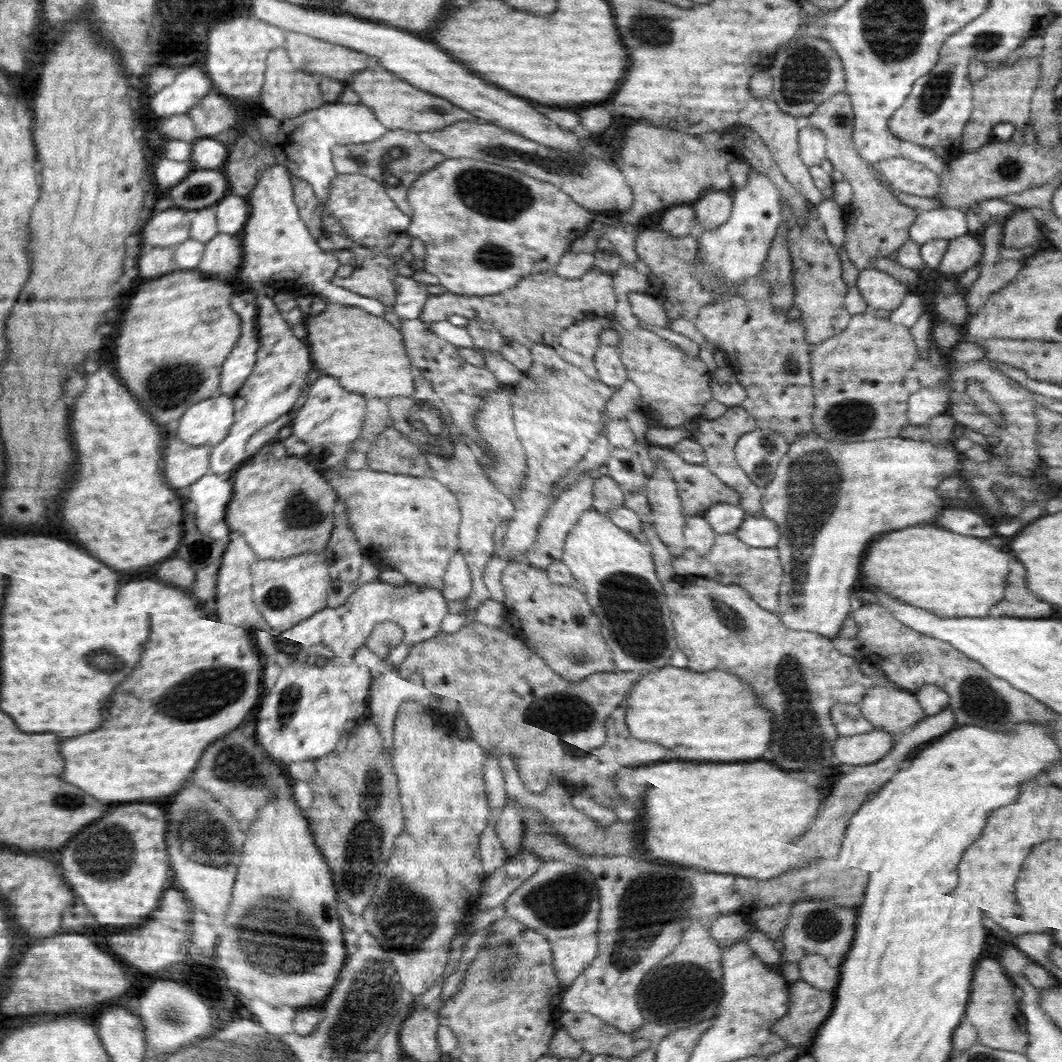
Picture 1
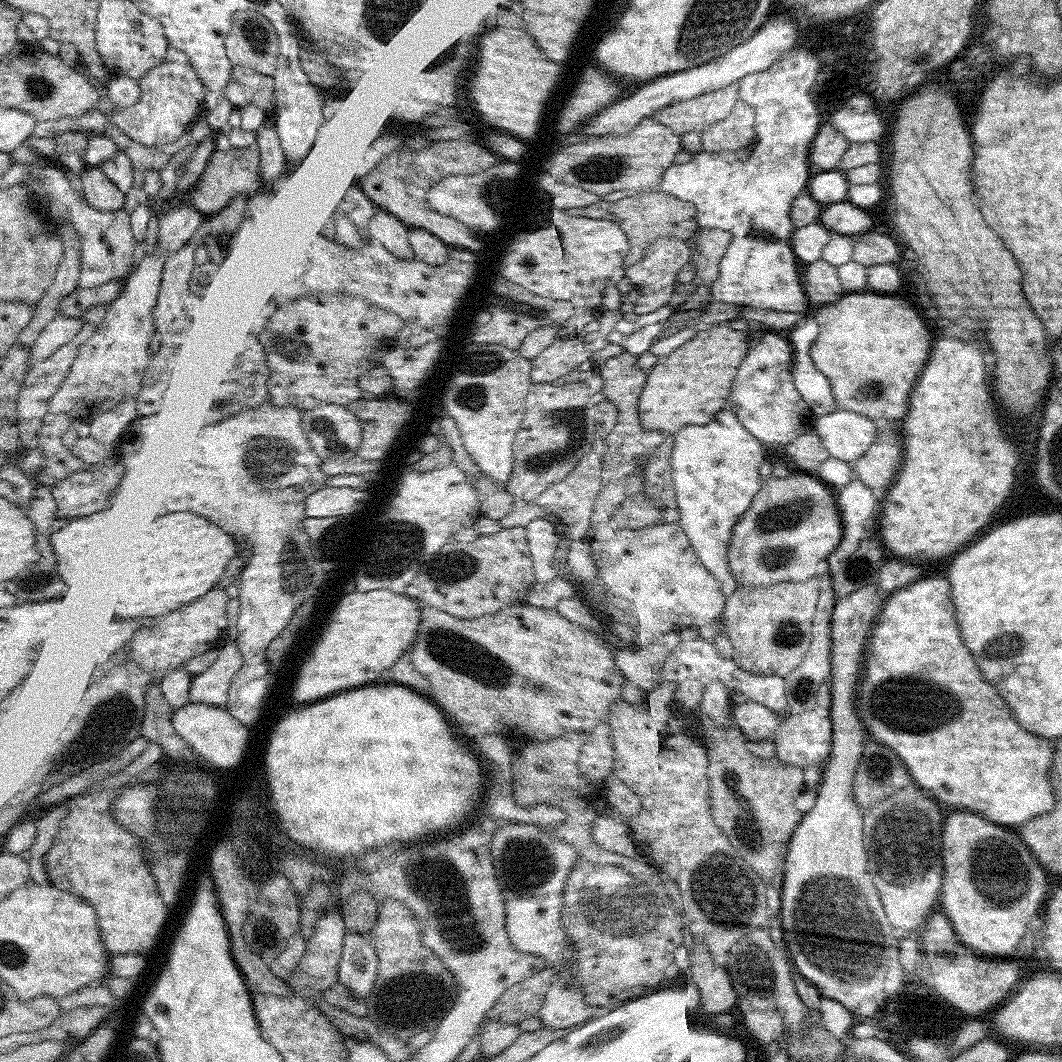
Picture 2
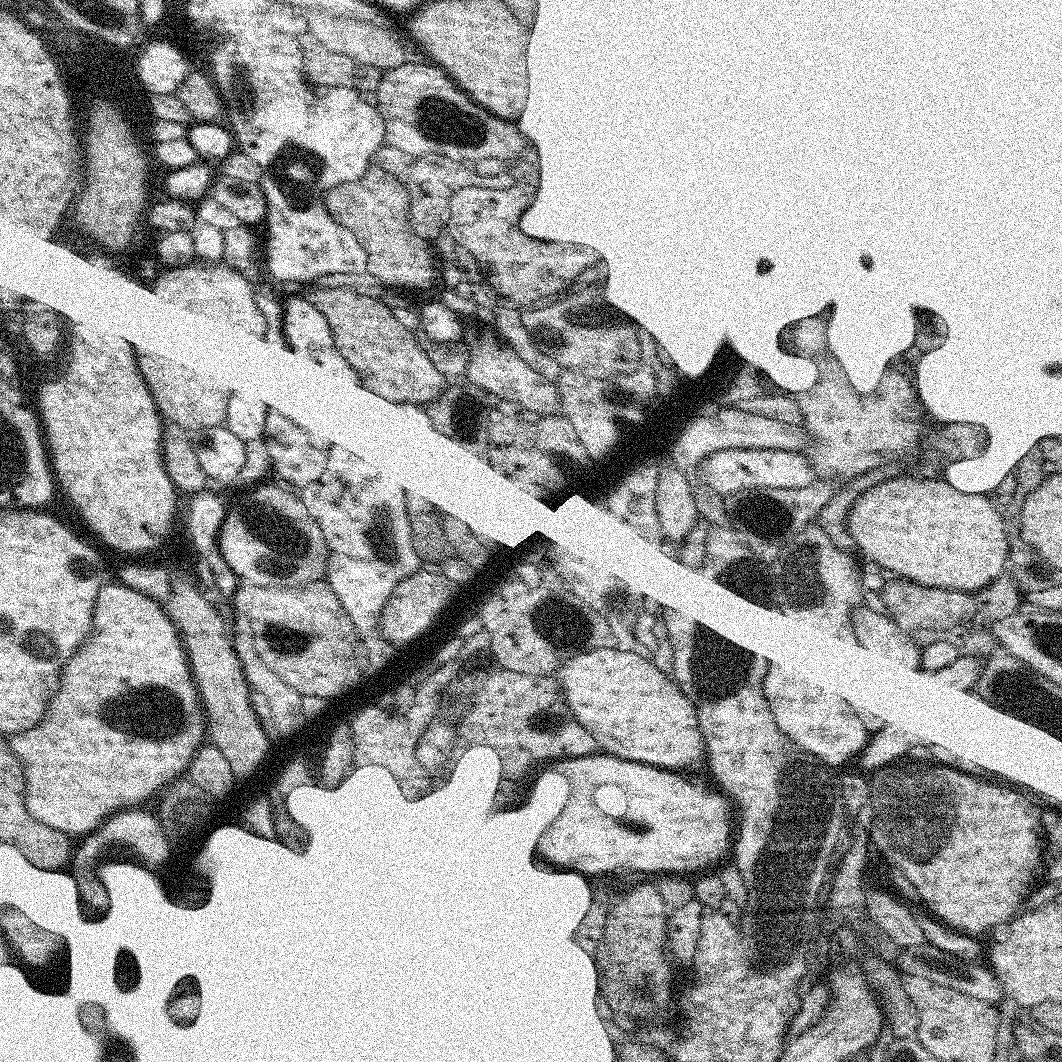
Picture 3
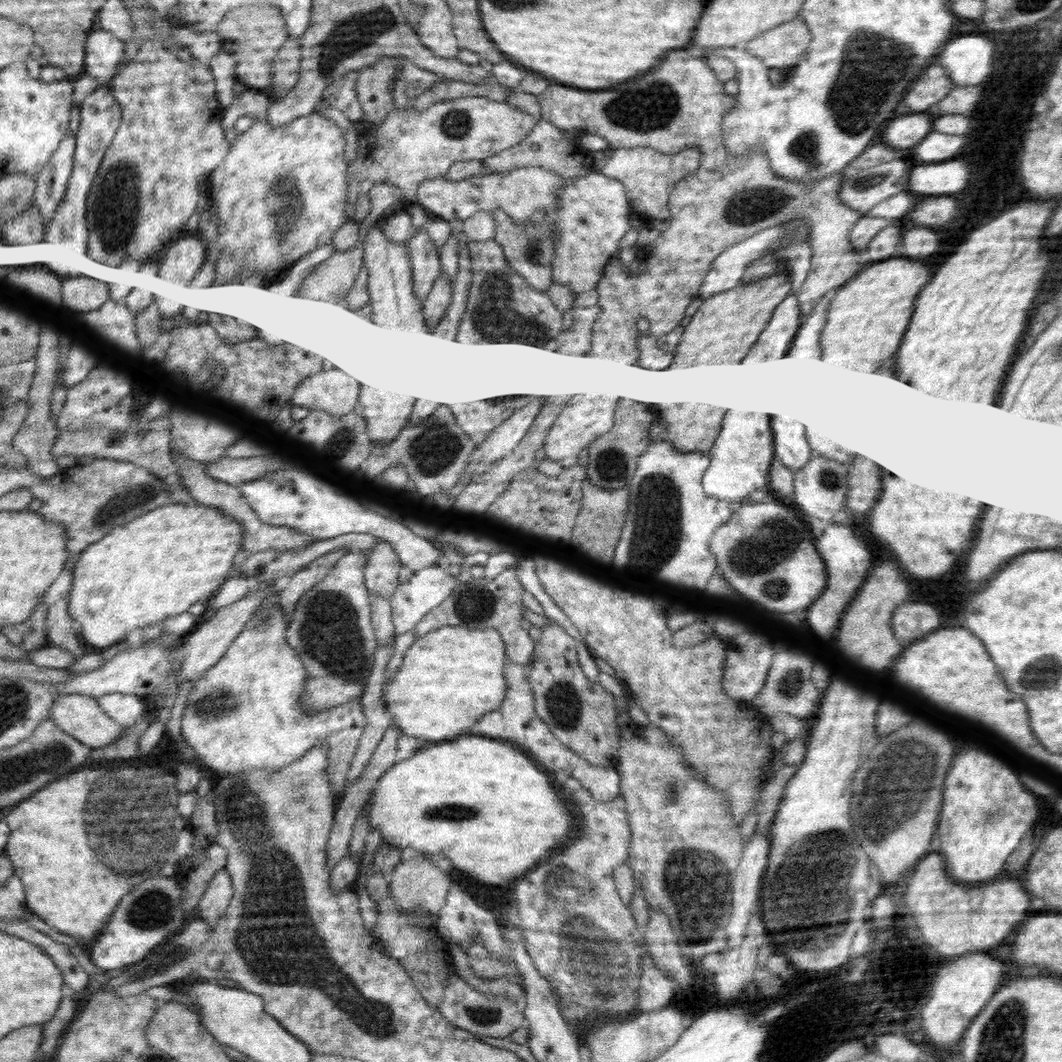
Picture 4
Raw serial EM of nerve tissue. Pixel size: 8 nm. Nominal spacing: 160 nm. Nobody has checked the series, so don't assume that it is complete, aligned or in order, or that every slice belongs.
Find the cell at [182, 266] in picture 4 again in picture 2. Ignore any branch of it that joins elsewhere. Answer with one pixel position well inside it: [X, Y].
[176, 230]

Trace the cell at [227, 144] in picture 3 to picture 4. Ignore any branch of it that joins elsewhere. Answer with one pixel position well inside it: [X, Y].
[905, 131]

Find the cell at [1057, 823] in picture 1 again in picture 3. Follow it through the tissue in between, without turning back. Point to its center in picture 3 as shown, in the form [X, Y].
[974, 849]

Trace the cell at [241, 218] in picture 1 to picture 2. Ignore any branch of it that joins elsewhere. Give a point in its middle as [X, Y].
[806, 243]

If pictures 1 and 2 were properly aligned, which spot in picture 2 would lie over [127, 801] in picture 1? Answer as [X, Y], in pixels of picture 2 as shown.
[975, 823]

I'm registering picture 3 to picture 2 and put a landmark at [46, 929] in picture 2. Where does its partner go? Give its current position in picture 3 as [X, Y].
[1053, 926]

